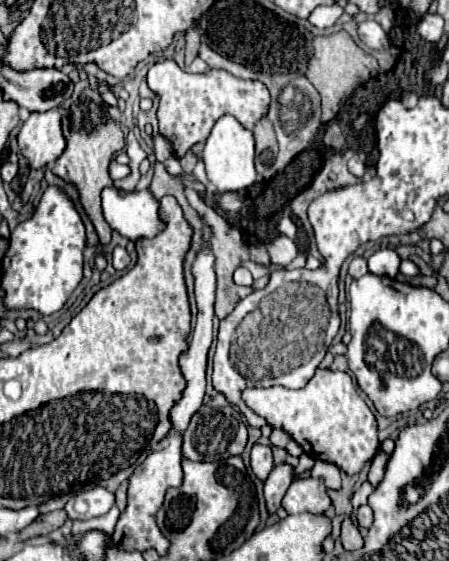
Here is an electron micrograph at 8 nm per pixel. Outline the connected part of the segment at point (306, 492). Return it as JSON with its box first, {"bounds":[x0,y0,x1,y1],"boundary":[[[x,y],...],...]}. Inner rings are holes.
{"bounds":[283,478,331,516],"boundary":[[[319,478],[293,480],[283,498],[283,508],[287,510],[287,514],[309,512],[313,516],[319,516],[329,506],[331,506],[331,500],[327,496],[325,482]]]}

